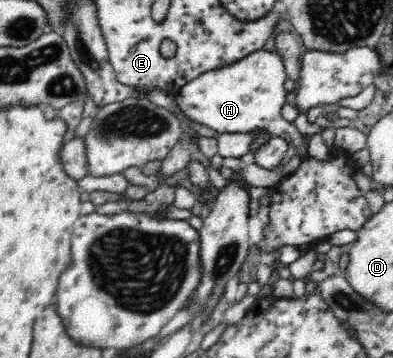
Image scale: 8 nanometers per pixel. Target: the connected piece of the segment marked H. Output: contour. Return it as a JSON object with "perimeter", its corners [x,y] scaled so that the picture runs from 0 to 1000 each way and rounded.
{"perimeter":[[[656,140],[567,184],[517,198],[448,254],[445,293],[476,335],[565,372],[677,366],[720,385],[748,408],[753,436],[776,447],[799,377],[763,372],[753,355],[715,330],[712,302],[728,288],[723,249],[728,201],[712,159],[690,142]]]}

